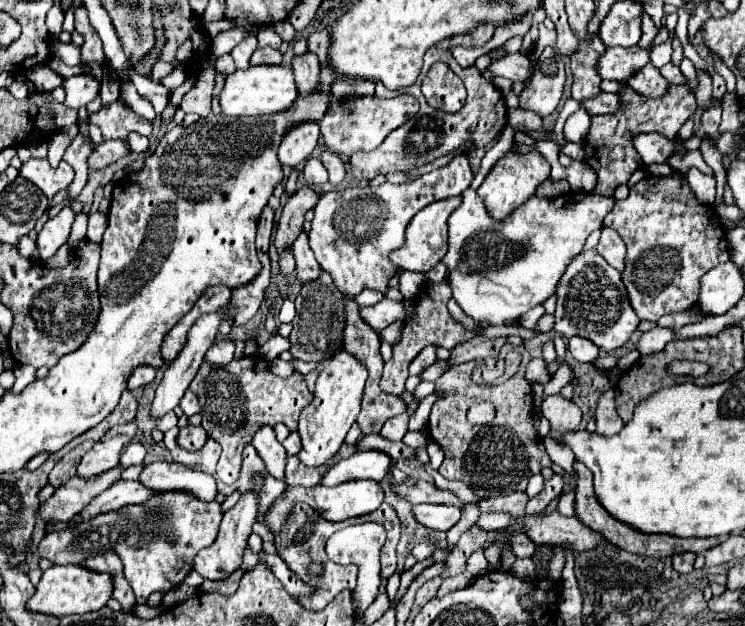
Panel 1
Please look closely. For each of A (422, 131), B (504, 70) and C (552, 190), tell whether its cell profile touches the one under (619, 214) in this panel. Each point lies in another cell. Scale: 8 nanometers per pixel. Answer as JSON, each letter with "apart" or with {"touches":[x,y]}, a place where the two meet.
{"A":"apart","B":"apart","C":"apart"}

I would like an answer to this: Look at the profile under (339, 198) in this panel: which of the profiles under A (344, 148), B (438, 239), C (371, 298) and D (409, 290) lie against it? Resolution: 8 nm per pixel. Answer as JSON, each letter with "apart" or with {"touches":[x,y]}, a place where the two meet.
{"A":"apart","B":{"touches":[408,225]},"C":{"touches":[371,289]},"D":{"touches":[399,279]}}

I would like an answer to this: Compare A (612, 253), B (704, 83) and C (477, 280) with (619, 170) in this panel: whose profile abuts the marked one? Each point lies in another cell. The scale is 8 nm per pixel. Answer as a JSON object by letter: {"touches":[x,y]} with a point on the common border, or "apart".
{"A":"apart","B":{"touches":[696,101]},"C":{"touches":[601,194]}}

